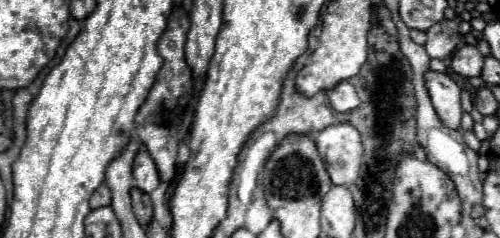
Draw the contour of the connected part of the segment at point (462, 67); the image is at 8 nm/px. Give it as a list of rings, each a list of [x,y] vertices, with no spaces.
[[[464,45],[454,53],[450,69],[460,73],[462,77],[478,77],[482,71],[482,63],[484,63],[484,57],[480,55],[478,47],[476,45]]]

